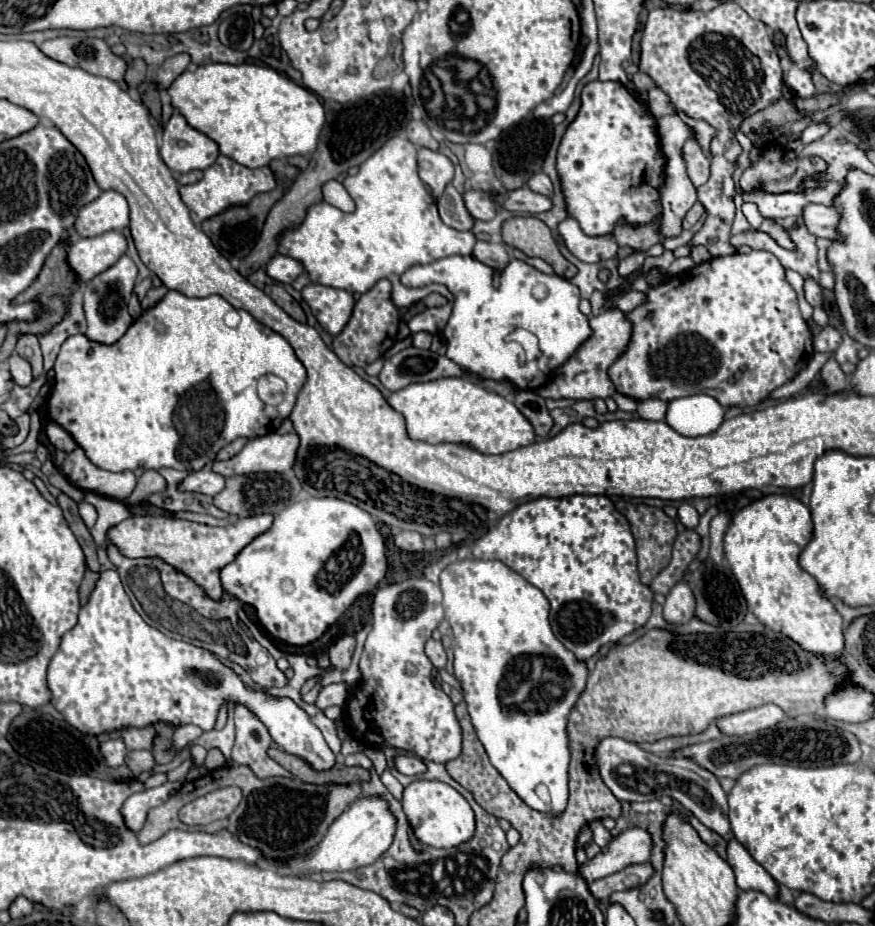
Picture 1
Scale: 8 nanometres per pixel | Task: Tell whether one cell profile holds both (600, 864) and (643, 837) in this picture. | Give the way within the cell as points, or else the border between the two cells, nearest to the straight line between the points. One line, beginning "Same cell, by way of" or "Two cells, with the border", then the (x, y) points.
Same cell, by way of (627, 856), (641, 837)

